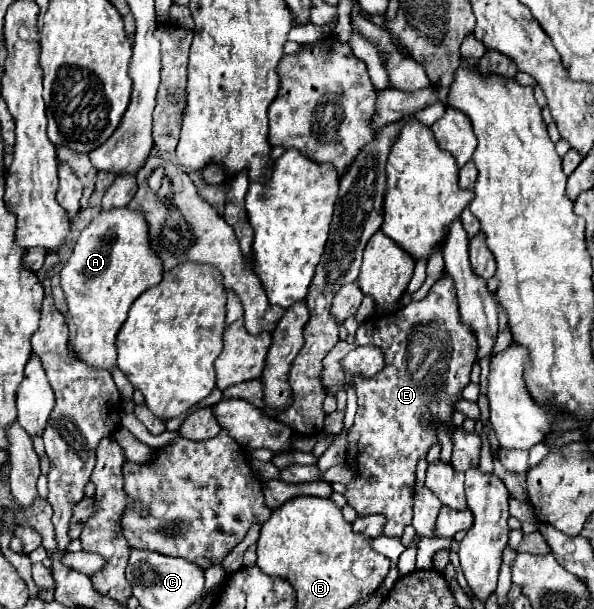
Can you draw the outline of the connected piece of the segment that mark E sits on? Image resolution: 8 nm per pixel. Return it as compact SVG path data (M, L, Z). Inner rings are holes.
M444 274L428 292L424 300L410 302L402 310L396 310L388 316L372 316L368 318L356 332L354 346L360 344L372 344L378 346L384 352L384 370L376 374L374 378L358 378L350 376L342 370L340 360L350 352L344 350L344 342L338 342L322 364L322 384L326 394L336 396L340 390L344 390L344 384L352 384L358 396L358 412L354 418L352 428L346 434L346 464L354 472L354 480L346 486L344 498L348 504L356 510L358 516L370 516L370 514L382 514L386 518L384 536L400 538L404 534L404 528L412 522L412 496L414 496L414 472L420 458L428 454L428 450L438 444L436 436L436 422L442 422L448 426L448 434L452 434L452 414L456 400L462 398L462 390L470 384L470 370L476 362L476 338L470 332L468 326L462 324L460 312L458 312L458 300L454 282Z

